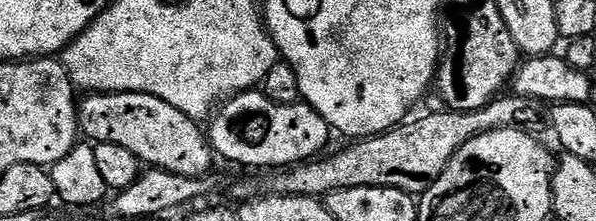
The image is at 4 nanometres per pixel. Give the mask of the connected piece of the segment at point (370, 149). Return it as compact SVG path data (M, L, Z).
M510 93L509 98L505 97L498 96L478 110L441 108L438 114L429 114L426 118L414 117L404 124L394 126L386 134L375 134L371 138L354 141L346 150L331 158L321 156L284 172L274 173L277 175L266 182L241 182L234 188L233 194L241 204L262 196L321 200L340 189L372 186L401 189L414 196L424 195L425 191L436 184L455 152L459 152L459 148L463 148L467 140L503 128L537 132L544 122L546 125L546 103L538 98L528 98L515 93Z

